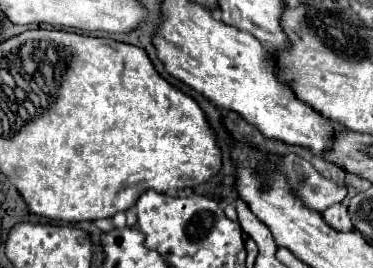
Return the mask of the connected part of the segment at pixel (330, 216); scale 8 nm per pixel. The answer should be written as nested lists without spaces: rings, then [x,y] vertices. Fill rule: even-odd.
[[[333,204],[333,206],[329,206],[329,208],[323,212],[323,218],[325,218],[325,222],[327,222],[333,230],[339,230],[339,232],[349,232],[349,230],[353,230],[351,218],[349,218],[349,214],[347,214],[347,206],[343,206],[343,204]]]

